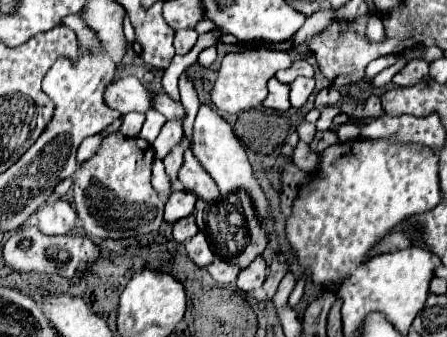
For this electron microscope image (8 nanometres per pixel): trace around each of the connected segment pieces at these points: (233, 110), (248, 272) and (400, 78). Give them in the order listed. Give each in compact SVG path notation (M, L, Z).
M248 47L248 49L242 49L238 53L228 53L222 59L222 65L220 65L220 71L218 71L218 79L216 79L216 83L214 83L212 91L210 91L210 99L212 99L216 109L226 111L230 115L238 115L242 111L254 109L268 95L268 89L266 89L268 79L274 77L276 71L286 69L290 65L292 65L292 57L286 51Z
M258 255L246 269L242 269L238 273L238 289L240 291L252 291L262 287L266 279L266 261L262 259L262 255Z
M414 59L412 65L406 65L394 79L392 83L398 87L412 87L420 81L424 81L428 75L428 63L422 59Z

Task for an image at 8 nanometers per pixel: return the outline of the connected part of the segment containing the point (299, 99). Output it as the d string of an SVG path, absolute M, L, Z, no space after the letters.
M296 77L292 83L290 83L290 103L294 109L302 107L308 97L312 95L314 91L314 79L308 79L308 77Z

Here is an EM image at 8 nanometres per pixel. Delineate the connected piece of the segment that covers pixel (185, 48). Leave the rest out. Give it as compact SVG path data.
M176 31L176 35L174 35L176 53L180 55L188 53L192 49L192 45L196 43L196 37L198 37L196 31Z

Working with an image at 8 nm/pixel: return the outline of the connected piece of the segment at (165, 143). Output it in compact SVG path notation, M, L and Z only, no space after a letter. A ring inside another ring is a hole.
M180 119L166 121L162 131L160 131L160 135L152 143L152 147L156 151L156 157L162 159L162 155L166 155L182 139L182 135L184 135L184 131L182 131L182 121Z

